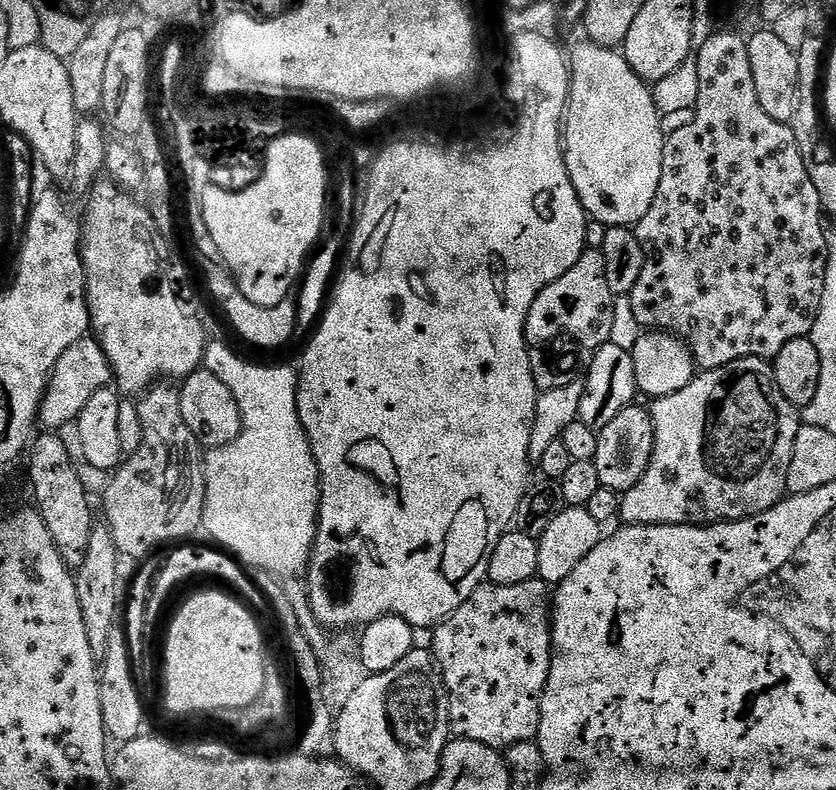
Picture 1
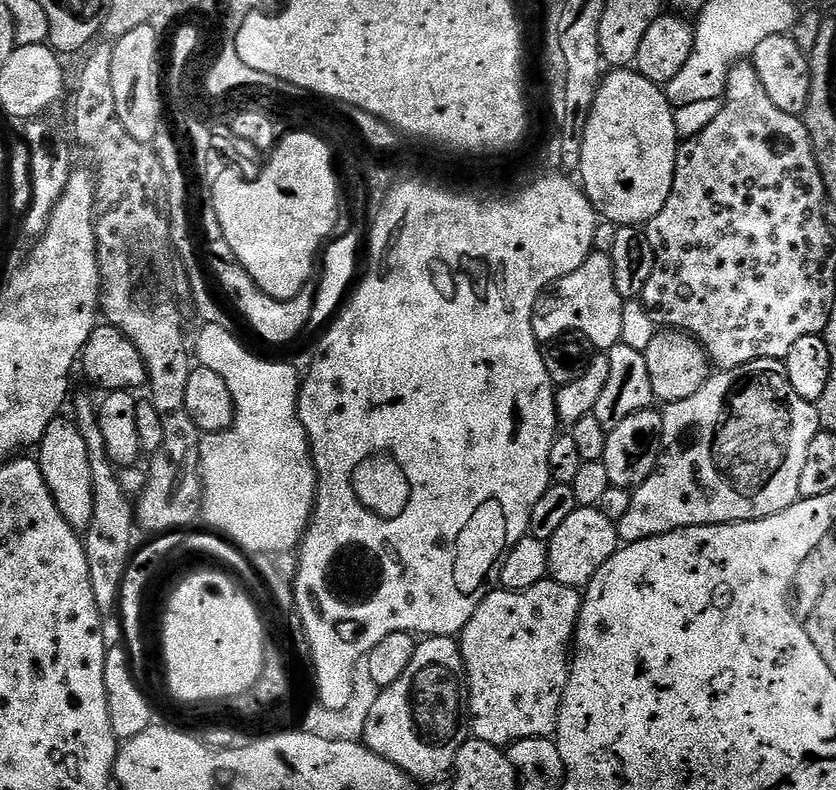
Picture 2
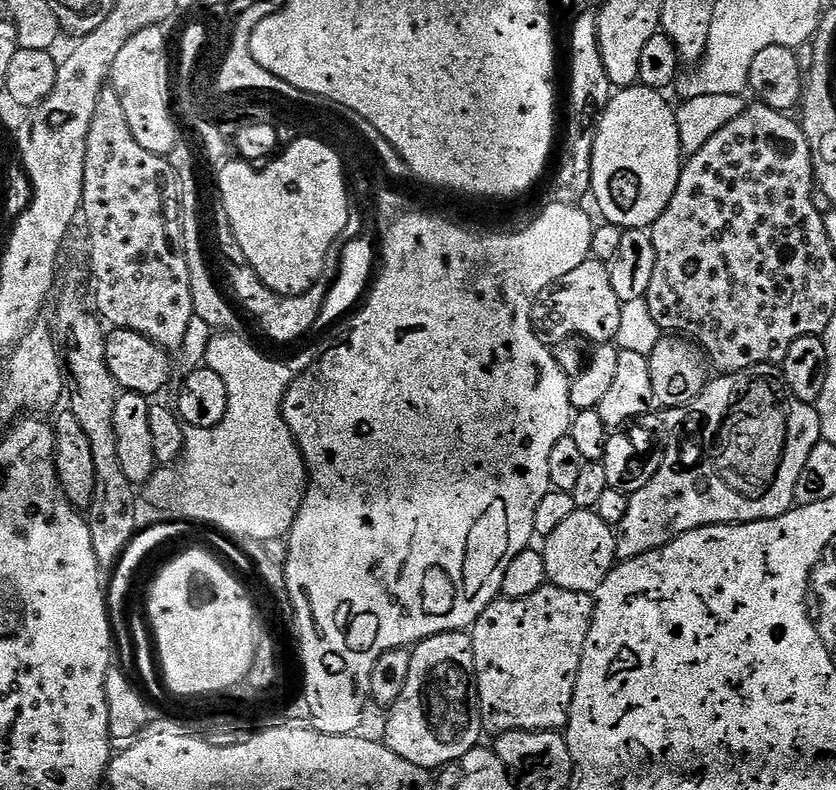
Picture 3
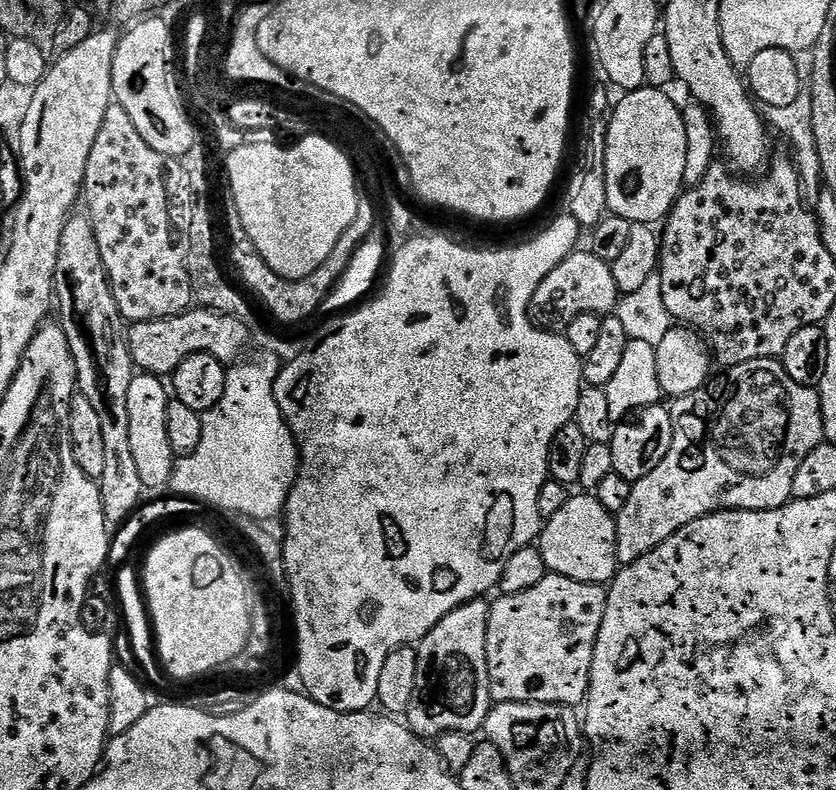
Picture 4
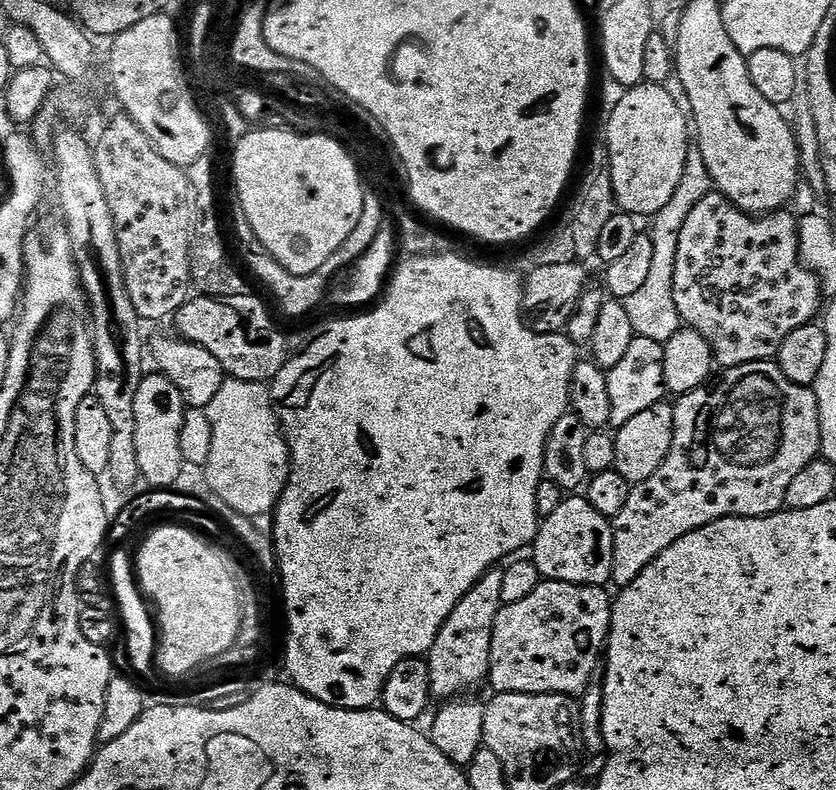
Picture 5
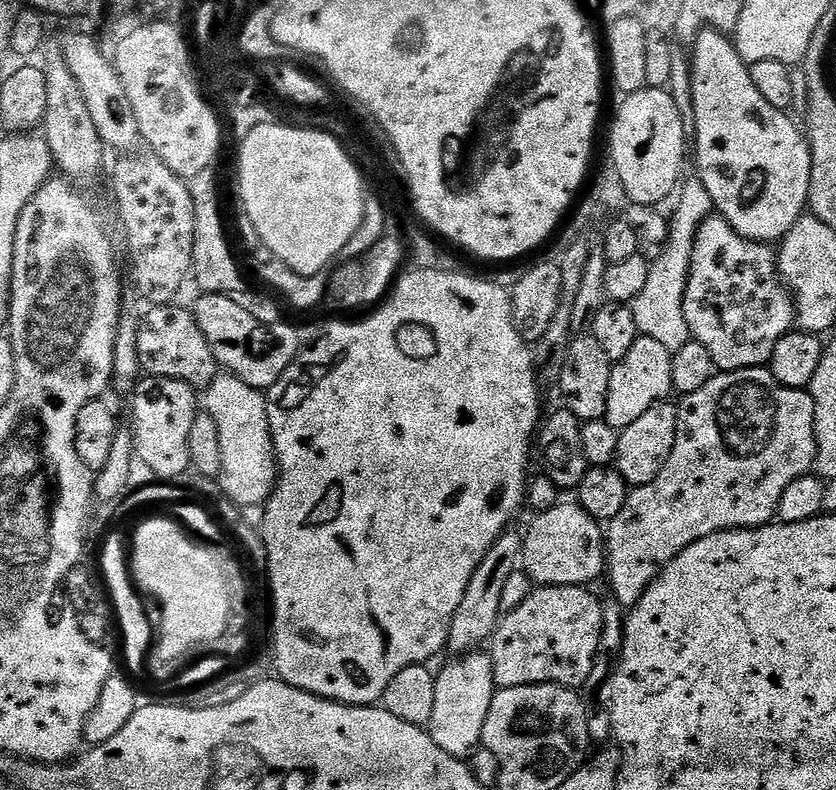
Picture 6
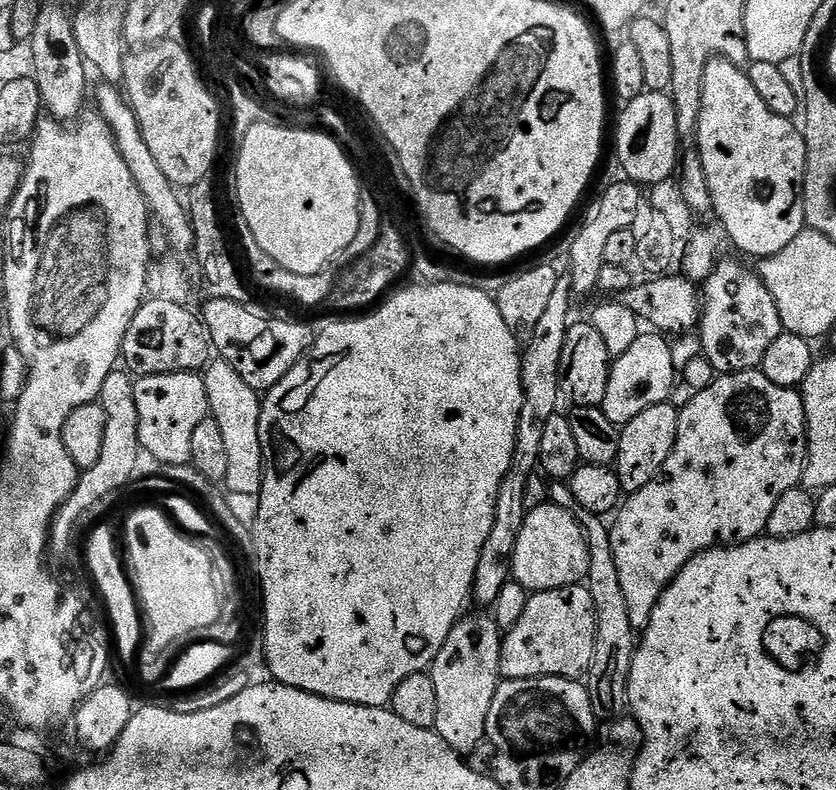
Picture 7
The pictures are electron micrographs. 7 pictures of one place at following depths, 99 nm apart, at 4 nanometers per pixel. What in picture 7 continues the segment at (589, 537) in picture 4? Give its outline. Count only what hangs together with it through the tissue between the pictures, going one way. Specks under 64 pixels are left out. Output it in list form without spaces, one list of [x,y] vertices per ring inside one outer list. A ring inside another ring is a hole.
[[[551,502],[531,509],[522,522],[518,546],[514,546],[511,579],[533,593],[579,584],[587,575],[586,538],[571,511]]]

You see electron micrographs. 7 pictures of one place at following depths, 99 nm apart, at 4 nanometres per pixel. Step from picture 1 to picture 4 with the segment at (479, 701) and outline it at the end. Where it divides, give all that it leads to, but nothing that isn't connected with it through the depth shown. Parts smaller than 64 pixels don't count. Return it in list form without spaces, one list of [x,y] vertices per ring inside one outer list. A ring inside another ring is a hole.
[[[551,574],[544,576],[542,582],[538,582],[538,586],[530,586],[530,590],[522,590],[522,594],[510,594],[505,596],[503,594],[497,595],[497,600],[491,601],[488,610],[488,629],[486,630],[486,662],[488,663],[488,685],[490,686],[490,694],[493,701],[496,704],[562,704],[565,706],[580,706],[583,705],[588,692],[588,674],[589,667],[592,665],[592,654],[594,652],[594,646],[596,645],[596,635],[602,624],[602,618],[604,617],[604,610],[606,608],[606,602],[608,601],[608,593],[605,585],[591,584],[590,582],[574,582],[574,578],[566,578],[565,576],[553,576]]]

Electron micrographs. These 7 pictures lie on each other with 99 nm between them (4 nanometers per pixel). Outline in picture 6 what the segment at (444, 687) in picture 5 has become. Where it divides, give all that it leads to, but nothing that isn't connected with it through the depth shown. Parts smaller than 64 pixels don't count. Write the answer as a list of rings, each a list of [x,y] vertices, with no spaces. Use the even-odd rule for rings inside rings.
[[[505,530],[494,546],[490,546],[486,558],[478,562],[478,570],[474,570],[474,578],[470,578],[470,586],[466,586],[466,594],[462,594],[462,602],[458,602],[458,610],[450,622],[446,645],[449,653],[467,654],[483,649],[491,641],[492,633],[502,619],[502,589],[510,579],[510,574],[517,572],[524,550],[521,533],[512,531]]]

